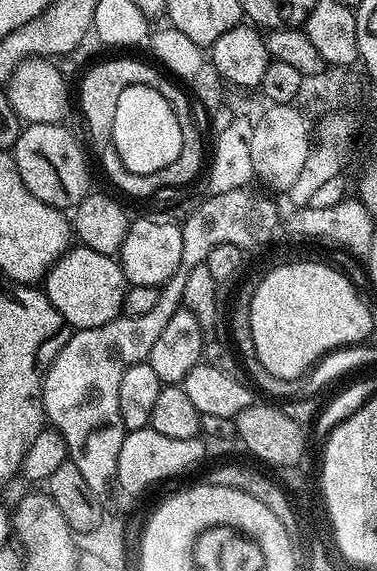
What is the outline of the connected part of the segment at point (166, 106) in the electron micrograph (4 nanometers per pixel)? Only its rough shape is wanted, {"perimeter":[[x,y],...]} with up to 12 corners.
{"perimeter":[[159,91],[119,95],[111,144],[139,175],[178,158],[183,131]]}

